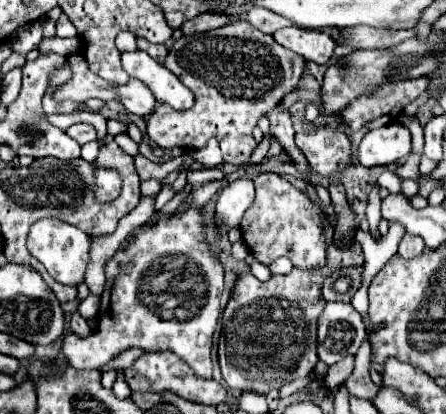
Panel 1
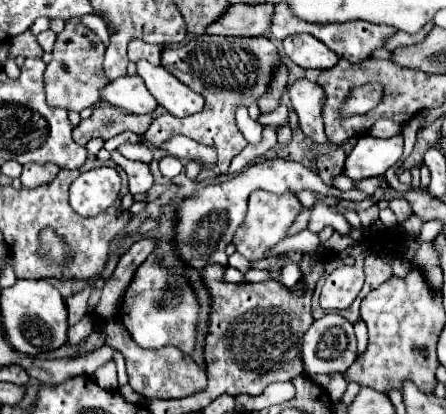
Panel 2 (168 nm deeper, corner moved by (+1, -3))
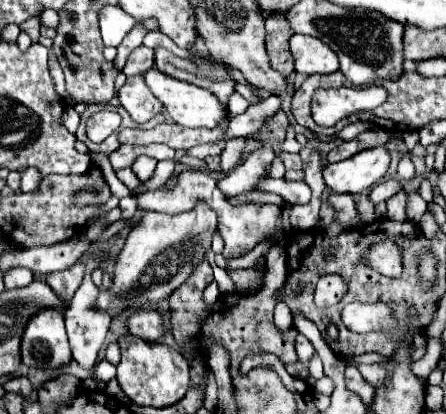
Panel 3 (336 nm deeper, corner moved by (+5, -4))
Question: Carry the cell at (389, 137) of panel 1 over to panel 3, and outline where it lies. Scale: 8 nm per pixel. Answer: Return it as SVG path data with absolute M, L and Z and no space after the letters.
M386 147L366 149L356 153L356 157L330 163L324 167L324 181L330 191L342 195L356 195L364 189L376 185L388 171L390 155Z

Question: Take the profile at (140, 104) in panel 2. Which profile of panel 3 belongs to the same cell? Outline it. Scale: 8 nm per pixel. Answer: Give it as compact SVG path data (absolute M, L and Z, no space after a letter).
M142 75L126 79L126 83L118 91L118 99L136 123L146 123L162 111L162 103L152 95Z

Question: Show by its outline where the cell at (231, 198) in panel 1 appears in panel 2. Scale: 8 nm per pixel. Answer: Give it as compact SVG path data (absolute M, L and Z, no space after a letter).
M276 158L276 160L266 160L260 164L254 164L248 170L240 172L236 178L224 180L214 186L200 188L198 192L194 192L190 198L186 198L178 206L178 226L176 226L178 254L184 258L184 262L188 266L194 266L194 268L204 268L208 264L226 266L228 256L226 256L224 248L232 242L236 230L244 222L246 204L248 204L252 190L256 190L256 188L262 188L262 190L268 190L274 194L312 190L312 192L322 192L323 195L334 196L346 201L362 201L371 197L358 189L342 192L334 187L324 186L318 174L314 174L312 170L308 170L306 166L302 166L298 162L288 162L288 160Z

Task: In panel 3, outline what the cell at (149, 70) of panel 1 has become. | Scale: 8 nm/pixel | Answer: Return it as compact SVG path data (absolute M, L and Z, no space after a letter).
M150 69L148 73L144 73L144 79L146 79L146 85L150 87L150 91L156 95L156 99L160 99L160 103L166 107L172 121L182 125L182 127L214 129L228 115L226 107L208 89L202 89L202 87L196 87L196 85L190 85L190 83L182 83L178 79L172 79L172 77L160 73L158 69Z

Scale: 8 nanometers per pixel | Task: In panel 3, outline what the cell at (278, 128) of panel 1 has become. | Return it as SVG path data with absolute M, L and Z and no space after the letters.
M286 11L270 13L266 17L266 51L270 57L270 65L280 73L294 71L294 57L288 47L292 35L294 31L286 19Z

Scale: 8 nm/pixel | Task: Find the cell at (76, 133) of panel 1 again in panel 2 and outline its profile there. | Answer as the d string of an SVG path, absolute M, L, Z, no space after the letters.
M104 106L104 108L94 108L92 116L82 120L72 130L72 136L74 136L76 144L86 146L86 142L94 136L108 140L124 130L144 134L150 122L152 122L152 116L132 116L132 114L124 114L122 110L116 110L112 106Z

